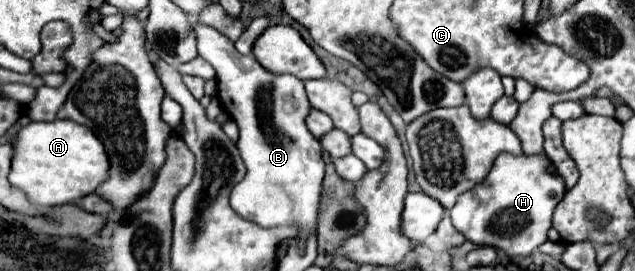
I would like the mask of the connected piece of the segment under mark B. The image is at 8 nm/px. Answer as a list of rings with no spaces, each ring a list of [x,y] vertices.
[[[193,24],[193,30],[197,34],[199,56],[217,72],[217,96],[223,110],[239,126],[237,148],[247,166],[247,174],[231,190],[231,208],[263,228],[295,224],[299,254],[303,254],[305,240],[317,234],[321,182],[325,176],[321,144],[305,124],[311,110],[305,86],[291,74],[271,74],[253,56],[237,54],[233,42],[221,32],[205,24]]]

